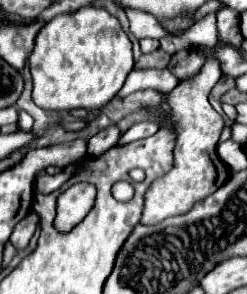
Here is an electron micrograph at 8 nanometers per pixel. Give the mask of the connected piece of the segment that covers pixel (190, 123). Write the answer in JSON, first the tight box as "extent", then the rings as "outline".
{"extent":[140,56,228,224],"outline":[[[210,56],[204,68],[194,78],[180,82],[170,92],[168,102],[176,128],[174,168],[168,174],[154,180],[154,184],[148,188],[140,224],[158,224],[164,218],[186,214],[196,202],[216,192],[228,180],[228,168],[216,154],[216,144],[220,138],[220,130],[224,126],[224,118],[208,104],[208,92],[214,88],[220,76],[222,76],[220,62],[214,56]]]}

